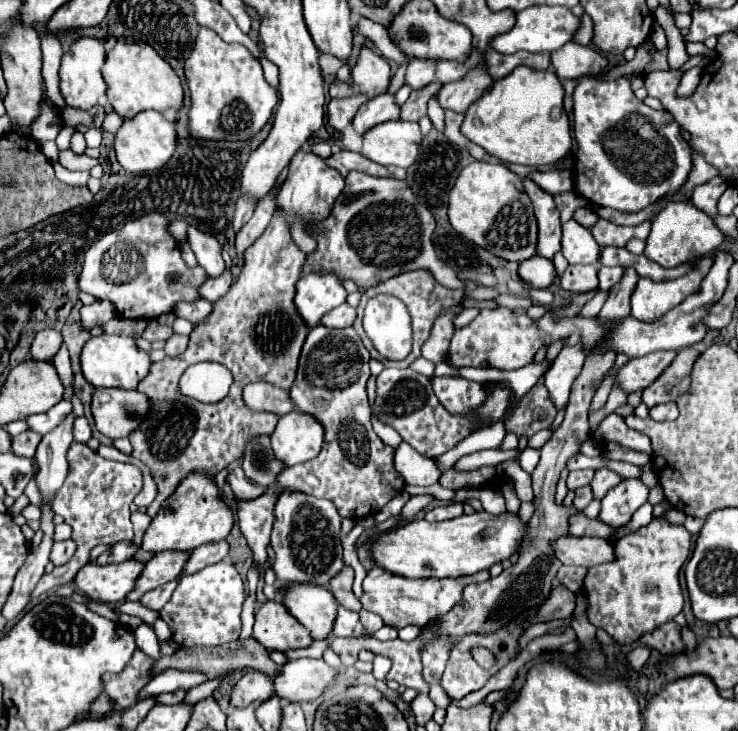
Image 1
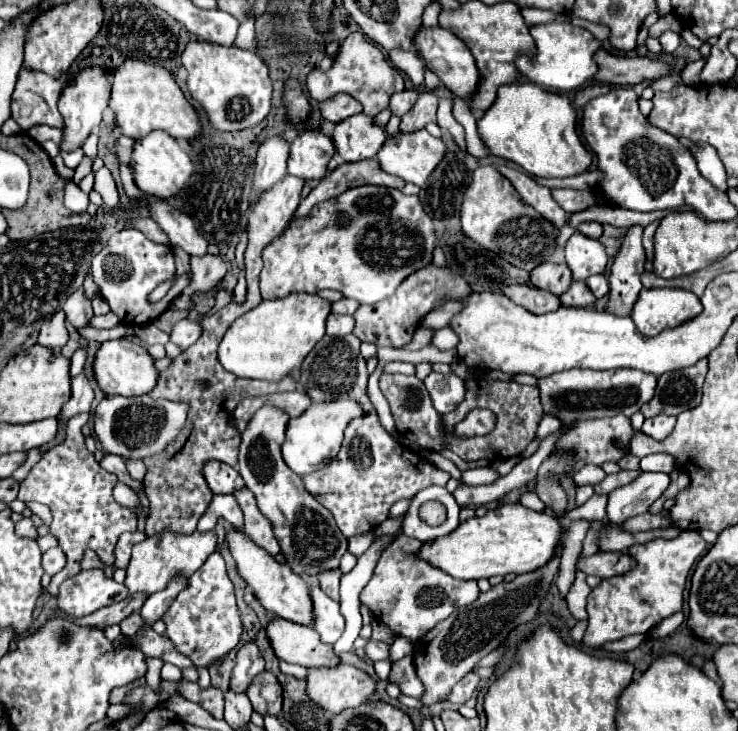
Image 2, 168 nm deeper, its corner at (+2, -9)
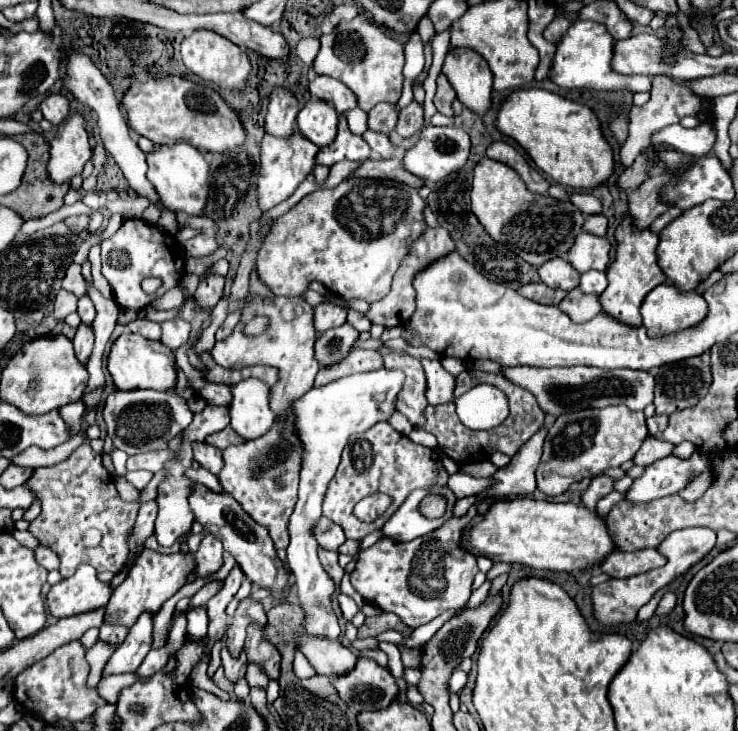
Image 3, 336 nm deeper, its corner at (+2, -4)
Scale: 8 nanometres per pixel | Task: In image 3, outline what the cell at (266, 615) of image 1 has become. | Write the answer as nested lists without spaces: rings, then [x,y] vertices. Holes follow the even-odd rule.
[[[307,634],[299,638],[299,648],[313,664],[317,674],[323,676],[341,676],[353,670],[357,656],[345,648],[339,640],[327,638],[309,638]]]

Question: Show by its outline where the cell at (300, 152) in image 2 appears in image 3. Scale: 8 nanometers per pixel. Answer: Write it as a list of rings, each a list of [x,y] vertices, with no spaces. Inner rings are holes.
[[[315,98],[305,102],[297,116],[297,124],[303,136],[307,136],[313,144],[327,146],[337,136],[339,118],[341,114],[335,110],[331,102],[321,102]]]

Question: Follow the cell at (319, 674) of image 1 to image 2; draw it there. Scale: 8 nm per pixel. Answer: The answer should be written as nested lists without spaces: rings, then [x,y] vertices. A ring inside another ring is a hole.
[[[339,663],[337,667],[307,669],[305,681],[307,681],[305,693],[309,695],[309,699],[313,699],[313,703],[317,703],[319,707],[325,707],[325,711],[329,711],[333,715],[347,707],[363,705],[375,691],[375,681],[367,673],[363,673],[361,669],[357,669],[353,665],[345,665],[345,663]]]

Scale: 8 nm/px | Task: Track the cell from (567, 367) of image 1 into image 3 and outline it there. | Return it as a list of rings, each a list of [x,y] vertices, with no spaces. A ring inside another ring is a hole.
[[[541,428],[533,438],[521,446],[521,450],[511,458],[505,468],[499,468],[491,478],[493,484],[477,494],[479,496],[529,496],[535,492],[535,470],[541,460],[543,438],[547,430]]]

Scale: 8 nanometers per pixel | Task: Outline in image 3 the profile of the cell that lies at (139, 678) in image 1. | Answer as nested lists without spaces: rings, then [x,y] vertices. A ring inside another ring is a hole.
[[[119,674],[119,676],[109,676],[109,678],[103,678],[97,686],[97,692],[101,694],[101,698],[109,704],[115,704],[117,702],[117,694],[131,686],[133,682],[137,682],[139,678],[135,674]]]

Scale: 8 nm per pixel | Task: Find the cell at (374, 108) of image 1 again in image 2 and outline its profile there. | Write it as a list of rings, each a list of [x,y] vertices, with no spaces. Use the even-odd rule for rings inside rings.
[[[353,115],[335,125],[331,135],[337,153],[347,161],[361,161],[375,157],[387,139],[387,129],[377,125],[369,115]]]

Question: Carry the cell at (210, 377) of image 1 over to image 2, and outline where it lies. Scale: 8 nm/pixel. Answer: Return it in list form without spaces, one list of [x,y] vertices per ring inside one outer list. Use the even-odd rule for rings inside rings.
[[[105,397],[95,409],[95,435],[107,453],[121,457],[143,459],[147,455],[163,451],[179,433],[185,423],[189,403],[169,401],[169,399],[151,399],[143,397]]]

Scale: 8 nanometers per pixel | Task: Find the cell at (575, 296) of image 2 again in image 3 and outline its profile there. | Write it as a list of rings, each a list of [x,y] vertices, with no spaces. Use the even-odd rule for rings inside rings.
[[[579,288],[571,290],[559,304],[559,308],[573,320],[573,322],[589,322],[595,318],[597,312],[601,312],[599,296],[597,294],[585,294]]]

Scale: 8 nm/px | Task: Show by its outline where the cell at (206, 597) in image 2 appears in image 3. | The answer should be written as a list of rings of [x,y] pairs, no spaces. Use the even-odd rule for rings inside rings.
[[[205,534],[199,550],[195,552],[195,560],[197,560],[197,576],[207,576],[211,572],[217,572],[223,564],[223,546],[221,540],[213,538],[213,534]]]

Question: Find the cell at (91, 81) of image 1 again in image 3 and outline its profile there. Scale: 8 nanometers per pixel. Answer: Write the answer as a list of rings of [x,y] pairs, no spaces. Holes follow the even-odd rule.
[[[73,114],[69,116],[57,130],[55,138],[51,140],[47,174],[51,182],[65,184],[71,182],[73,176],[83,172],[83,166],[91,158],[89,134],[85,130],[85,116]]]

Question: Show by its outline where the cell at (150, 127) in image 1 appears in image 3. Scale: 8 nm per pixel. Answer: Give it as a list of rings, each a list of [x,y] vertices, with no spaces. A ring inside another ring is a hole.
[[[181,142],[175,146],[161,146],[155,152],[147,154],[149,172],[147,178],[155,186],[159,200],[173,212],[183,212],[189,216],[203,216],[209,200],[209,164],[203,154]]]

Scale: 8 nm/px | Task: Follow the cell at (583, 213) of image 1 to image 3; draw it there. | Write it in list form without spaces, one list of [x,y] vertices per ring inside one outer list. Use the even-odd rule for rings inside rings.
[[[603,214],[587,216],[587,220],[583,224],[583,230],[589,232],[589,234],[595,234],[595,236],[605,236],[605,232],[607,232],[607,218]]]

